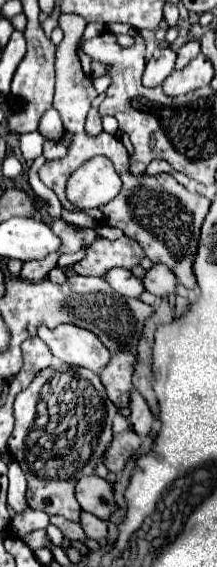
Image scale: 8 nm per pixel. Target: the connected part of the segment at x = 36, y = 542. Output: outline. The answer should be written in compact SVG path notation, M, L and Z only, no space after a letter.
M41 529L41 530L36 530L29 535L25 535L23 538L25 543L33 550L36 551L39 548L45 548L46 543L45 543L45 538L47 536L46 530Z

